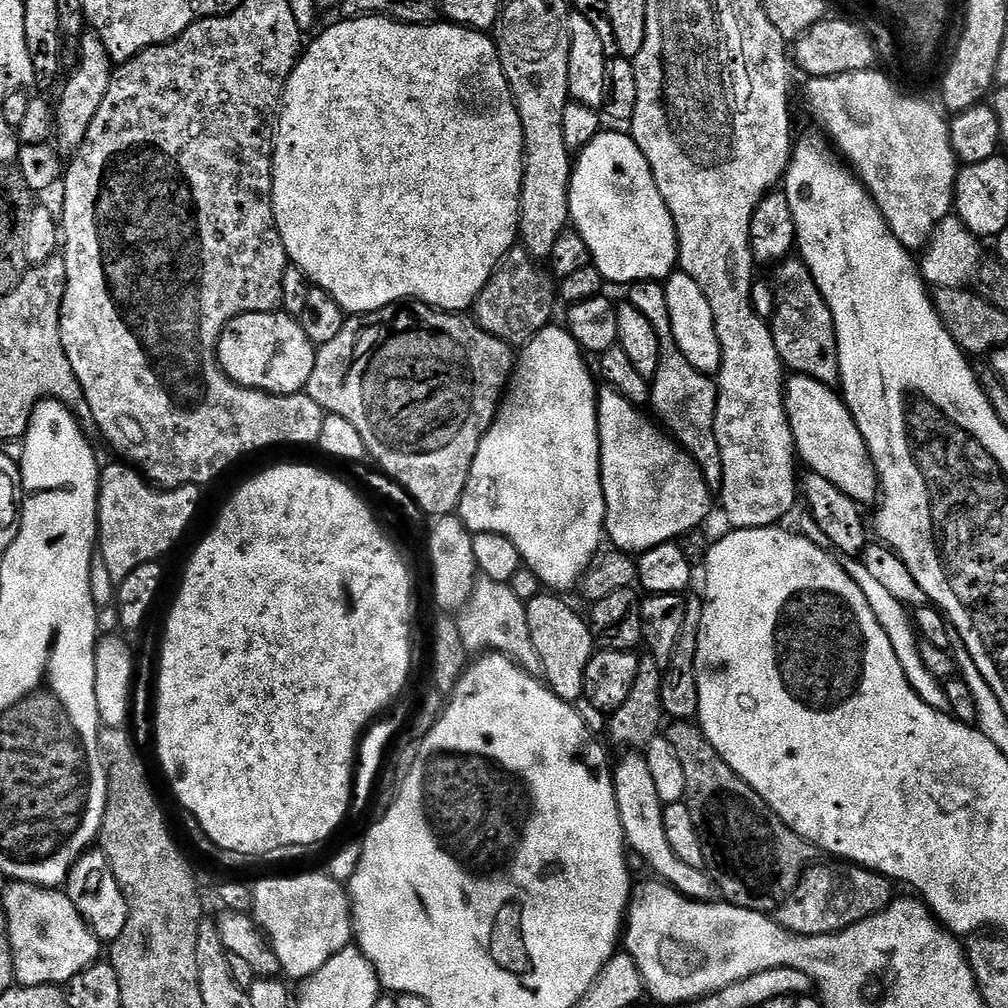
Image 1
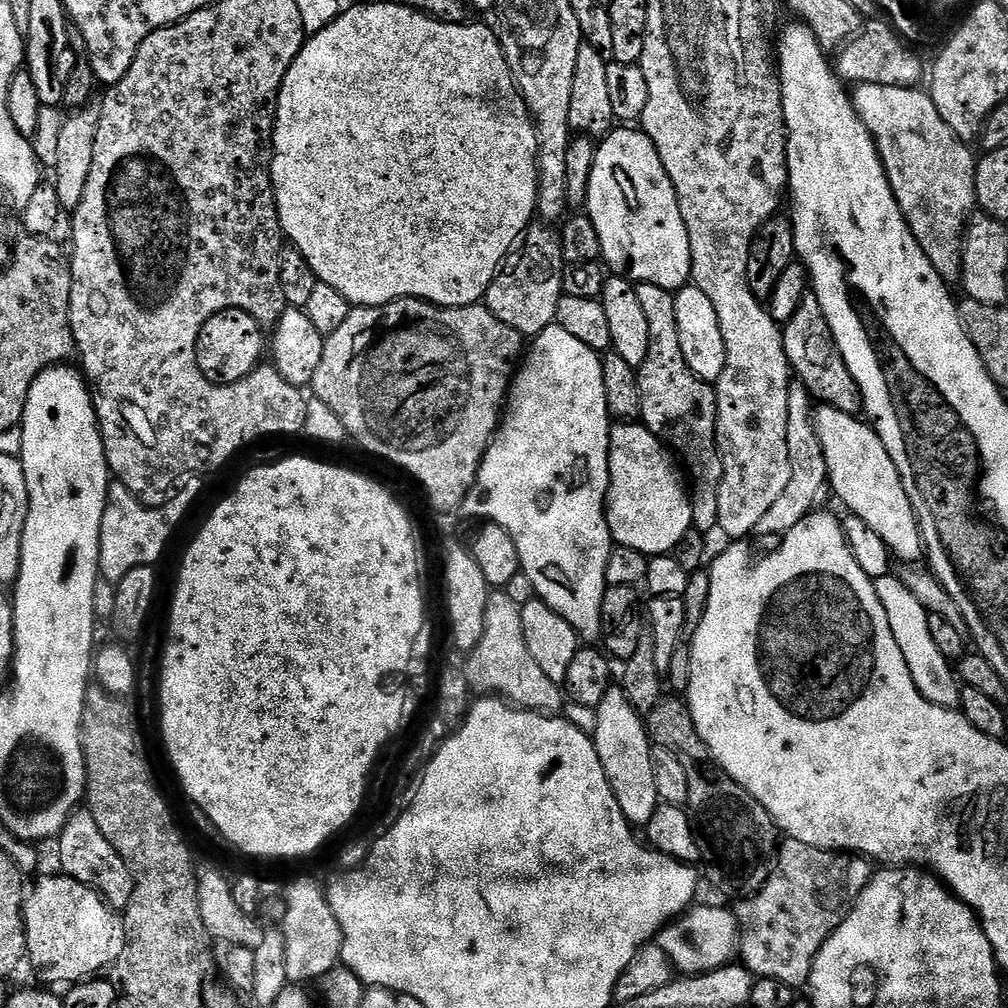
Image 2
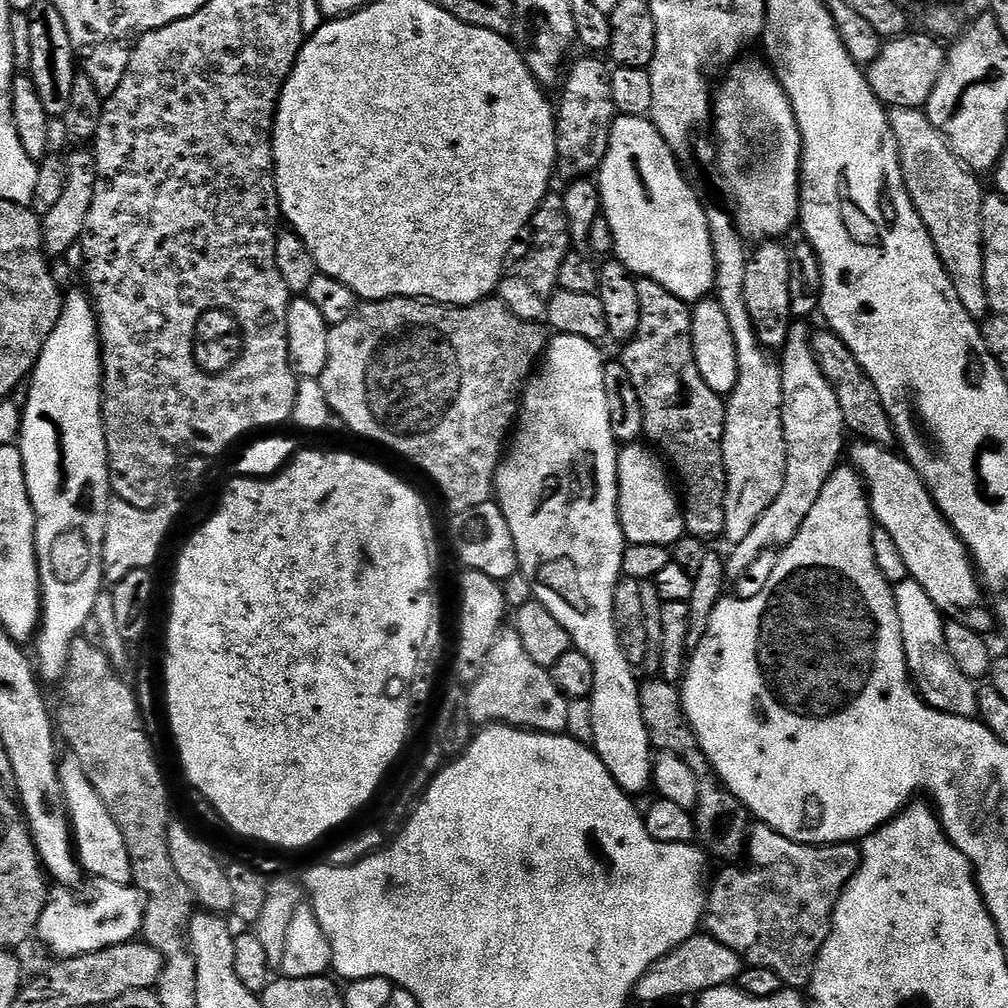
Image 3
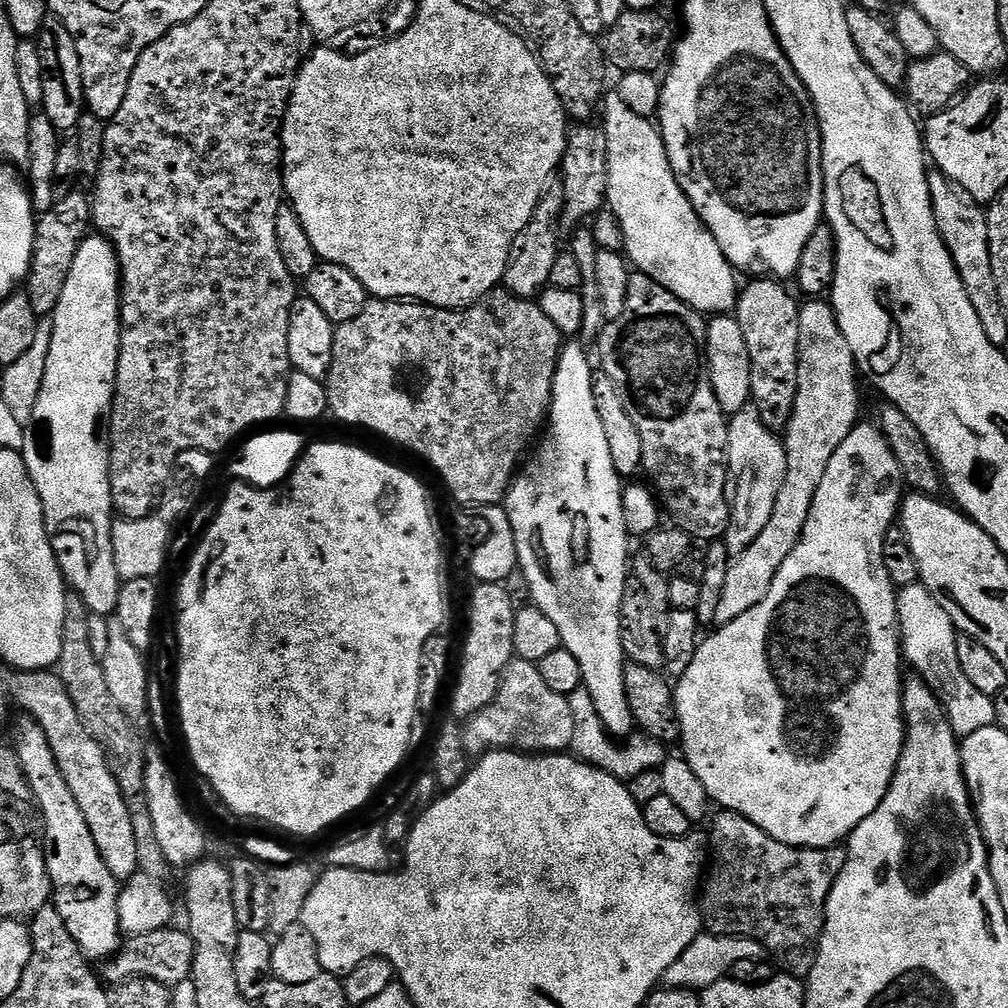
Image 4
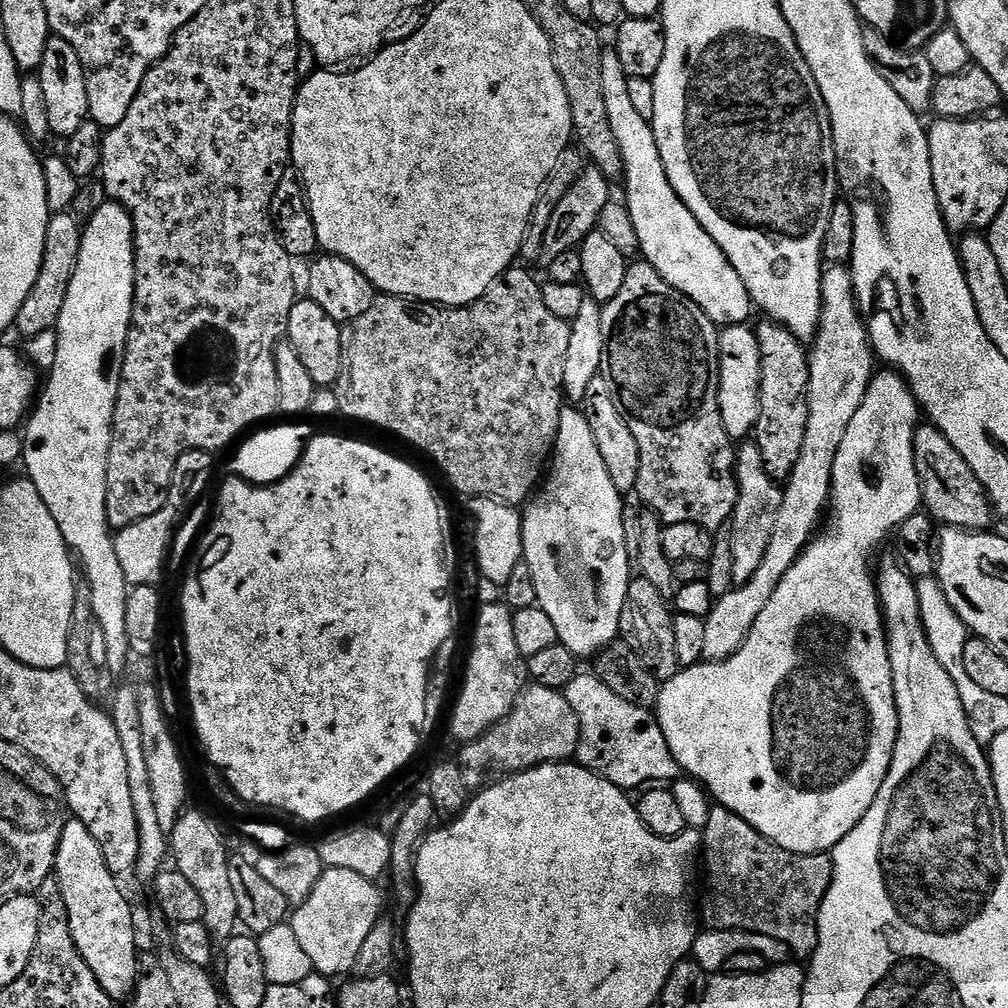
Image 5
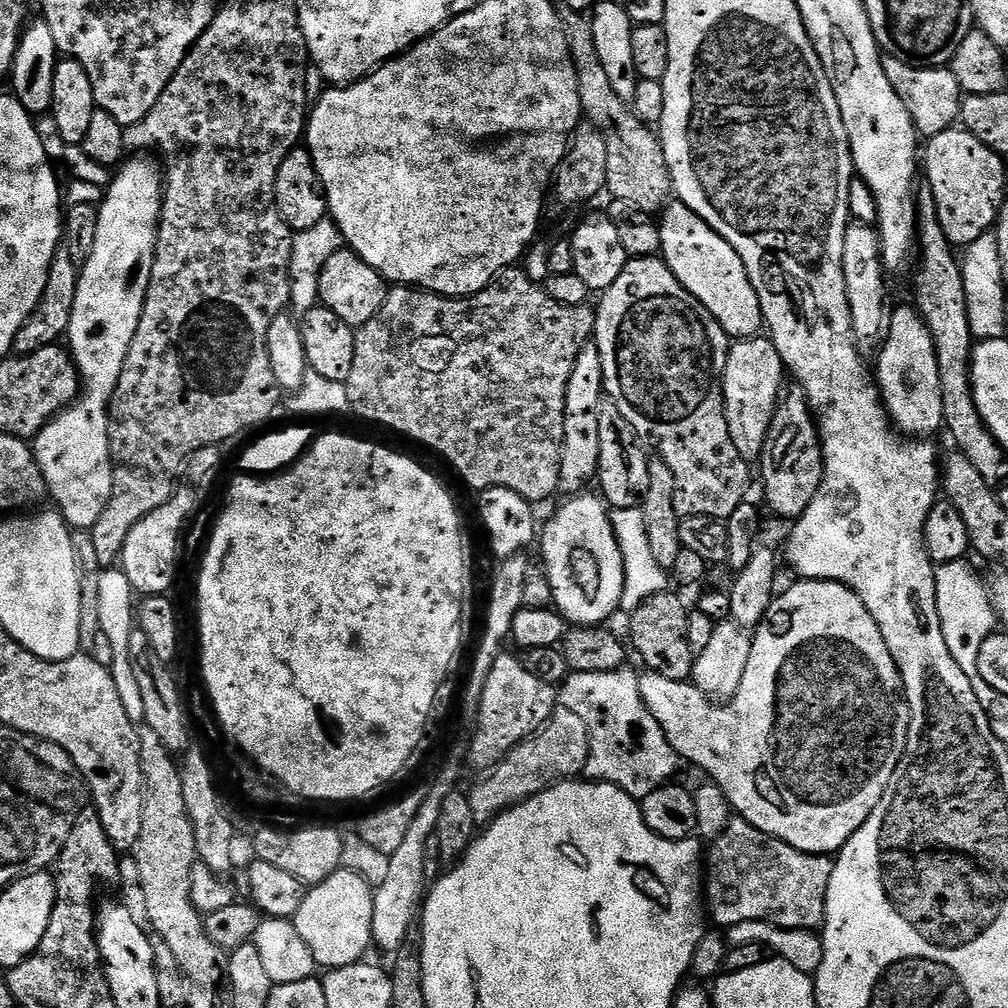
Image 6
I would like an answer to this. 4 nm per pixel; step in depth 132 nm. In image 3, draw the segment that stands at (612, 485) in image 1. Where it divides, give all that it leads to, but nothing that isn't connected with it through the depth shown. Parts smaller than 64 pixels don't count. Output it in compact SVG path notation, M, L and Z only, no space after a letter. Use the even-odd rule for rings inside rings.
M640 442L623 445L616 458L620 525L628 544L673 546L686 535L682 504L665 461L651 447L643 448L642 445Z

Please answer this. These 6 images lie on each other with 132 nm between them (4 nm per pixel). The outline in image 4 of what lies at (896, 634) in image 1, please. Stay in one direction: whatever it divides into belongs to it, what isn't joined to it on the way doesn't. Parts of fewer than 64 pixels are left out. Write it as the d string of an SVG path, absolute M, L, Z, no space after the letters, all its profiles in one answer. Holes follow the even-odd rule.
M924 584L906 586L896 593L896 622L900 633L902 656L912 663L917 677L925 680L939 698L944 713L957 737L963 738L975 734L977 730L986 730L996 722L994 699L991 696L974 690L974 685L962 674L962 666L958 666L958 646L956 623L938 606L938 598L926 590Z

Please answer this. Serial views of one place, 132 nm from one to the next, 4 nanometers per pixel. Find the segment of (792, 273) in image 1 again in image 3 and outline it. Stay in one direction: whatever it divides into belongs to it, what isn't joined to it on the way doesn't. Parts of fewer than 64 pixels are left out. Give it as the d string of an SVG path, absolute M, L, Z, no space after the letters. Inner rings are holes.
M831 330L823 331L812 332L812 349L818 358L818 366L822 370L822 374L826 374L834 394L838 394L838 406L842 410L845 429L851 435L853 432L856 438L863 438L874 444L895 445L897 443L896 431L892 428L892 423L886 414L884 403L874 382L870 382L870 378L864 373L862 366L846 346L846 342L842 342L840 335Z

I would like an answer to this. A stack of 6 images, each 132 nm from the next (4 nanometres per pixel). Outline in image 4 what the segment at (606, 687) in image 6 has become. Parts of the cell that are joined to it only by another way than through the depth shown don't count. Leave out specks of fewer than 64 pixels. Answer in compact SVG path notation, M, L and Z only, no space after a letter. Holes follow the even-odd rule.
M581 686L574 695L568 697L570 710L574 710L574 742L571 751L585 764L592 764L616 780L632 782L635 776L644 776L647 772L655 773L666 759L665 745L643 734L633 734L626 742L617 742L608 735L598 710L594 708L594 698Z

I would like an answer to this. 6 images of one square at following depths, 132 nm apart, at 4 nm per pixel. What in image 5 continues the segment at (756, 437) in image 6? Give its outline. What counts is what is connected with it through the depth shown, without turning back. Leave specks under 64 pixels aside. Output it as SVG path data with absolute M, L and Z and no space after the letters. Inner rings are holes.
M730 324L719 329L718 358L720 359L720 393L722 426L733 442L751 437L760 417L760 375L762 358L755 331L748 324Z

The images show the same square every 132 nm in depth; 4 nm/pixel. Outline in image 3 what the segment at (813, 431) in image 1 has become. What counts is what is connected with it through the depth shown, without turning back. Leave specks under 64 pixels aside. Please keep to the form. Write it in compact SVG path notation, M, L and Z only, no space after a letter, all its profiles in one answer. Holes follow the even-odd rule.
M856 442L853 448L851 445L850 456L851 452L851 467L864 479L875 523L886 529L898 550L902 550L909 577L930 594L930 602L934 602L948 620L957 620L962 626L970 626L970 630L988 634L994 628L994 616L986 603L986 593L972 556L932 501L932 493L922 477L908 465L903 455L896 453L895 456L887 447Z

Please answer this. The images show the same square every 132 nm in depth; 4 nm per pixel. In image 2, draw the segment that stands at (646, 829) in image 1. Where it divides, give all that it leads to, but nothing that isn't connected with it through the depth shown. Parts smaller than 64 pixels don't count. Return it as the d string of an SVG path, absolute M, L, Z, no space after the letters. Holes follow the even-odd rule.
M620 686L609 688L595 709L598 726L594 743L602 762L602 770L606 770L610 790L614 790L614 798L618 798L618 806L622 806L622 814L628 819L628 823L646 826L650 818L654 818L654 810L661 803L658 786L654 786L654 745L648 738L645 717L636 711Z

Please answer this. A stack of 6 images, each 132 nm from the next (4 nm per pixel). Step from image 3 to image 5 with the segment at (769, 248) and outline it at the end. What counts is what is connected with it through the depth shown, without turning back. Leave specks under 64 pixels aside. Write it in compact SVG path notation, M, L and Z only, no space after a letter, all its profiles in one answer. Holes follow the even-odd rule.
M764 322L761 328L755 329L762 358L762 374L760 375L760 417L756 423L754 442L762 452L763 465L767 473L777 482L787 481L794 466L798 464L798 457L802 452L802 445L806 438L806 422L810 418L810 406L808 405L808 383L810 382L810 370L808 369L809 349L805 341L799 340L790 330L780 327L775 322Z

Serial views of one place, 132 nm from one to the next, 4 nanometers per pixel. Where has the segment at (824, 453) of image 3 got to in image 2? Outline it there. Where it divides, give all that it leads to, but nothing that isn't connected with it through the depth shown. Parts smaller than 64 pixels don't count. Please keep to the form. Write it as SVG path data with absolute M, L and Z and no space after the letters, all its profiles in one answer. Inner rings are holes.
M793 383L788 391L786 402L786 446L790 450L790 482L786 491L778 497L778 502L766 510L762 522L758 522L756 532L788 532L798 522L805 520L809 512L817 507L816 499L820 491L828 484L828 471L826 470L826 456L822 454L822 444L816 437L816 422L814 419L814 401L812 395L805 390L804 385Z

